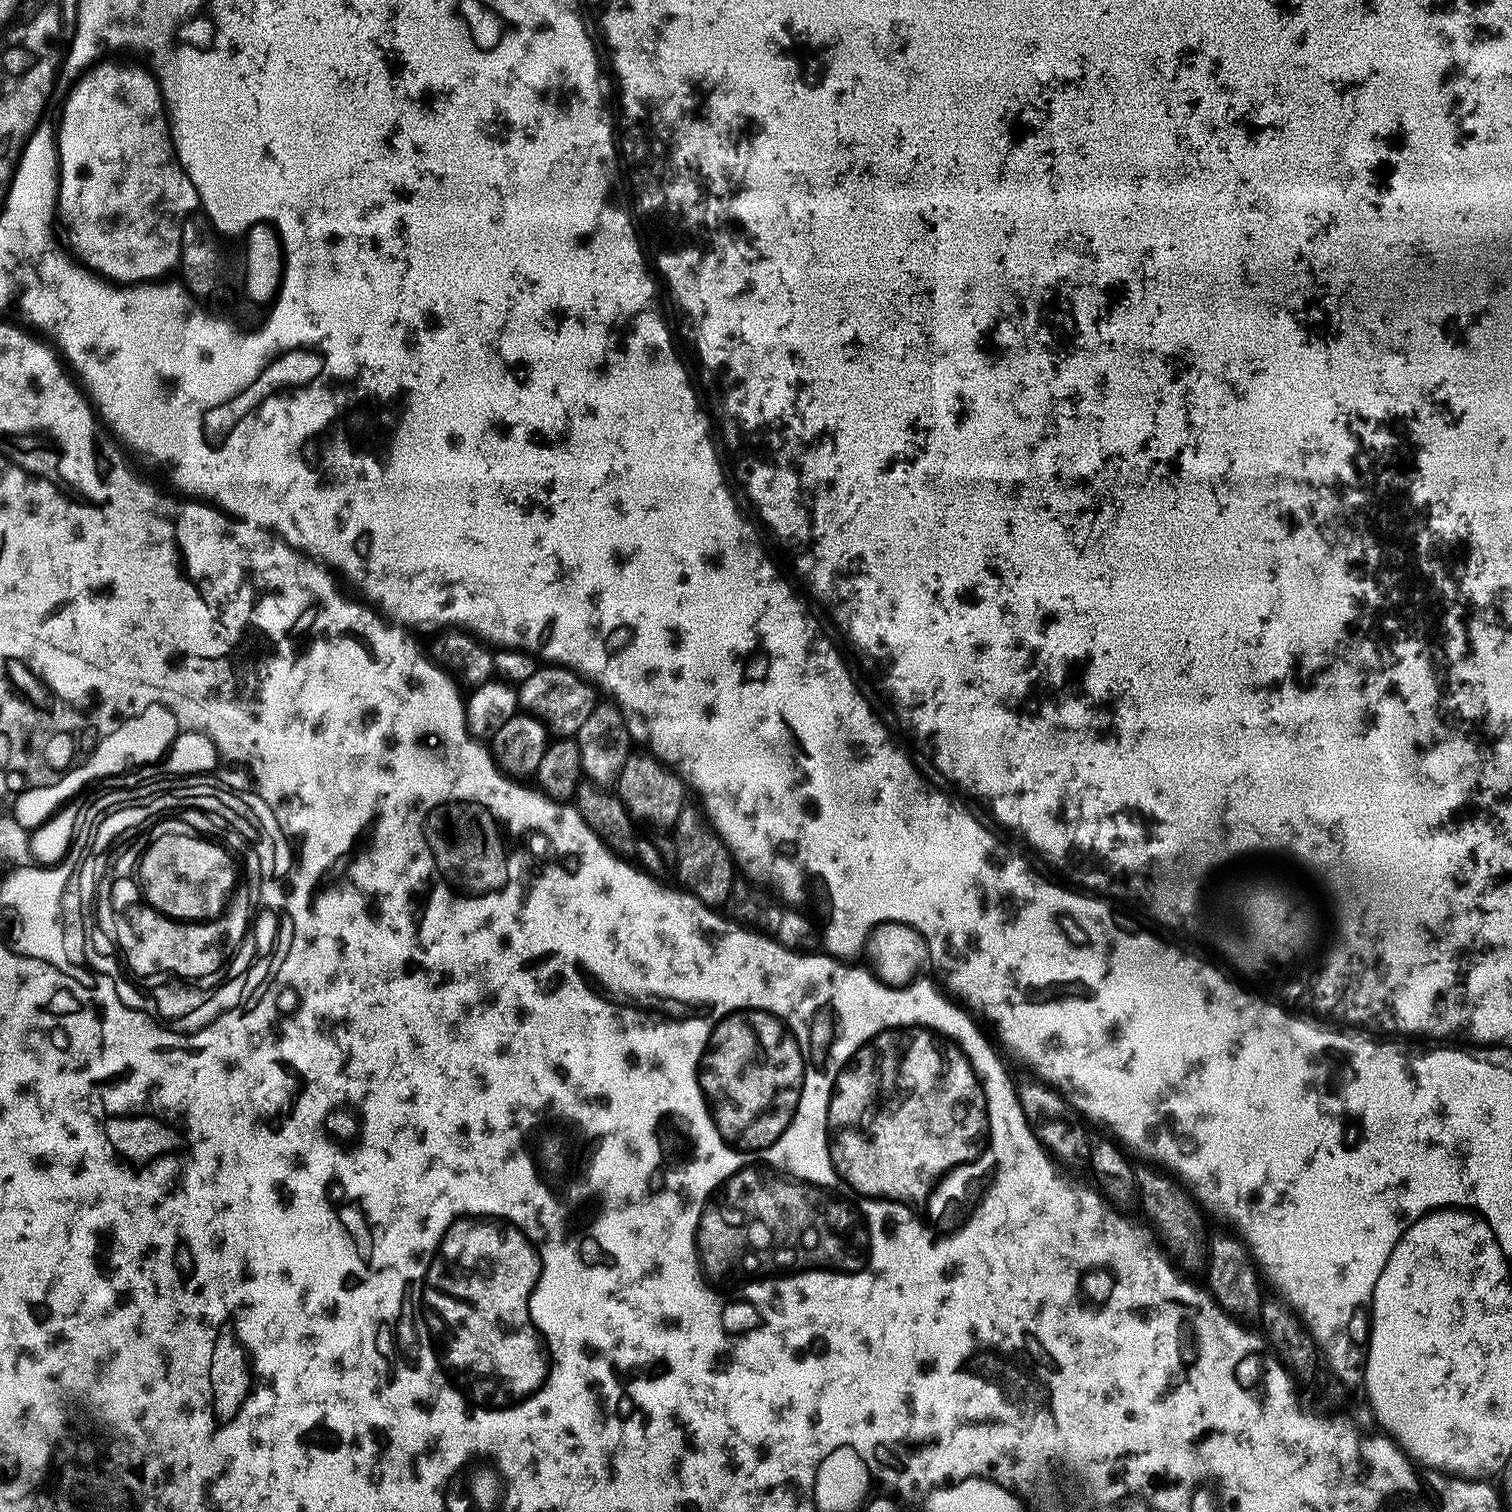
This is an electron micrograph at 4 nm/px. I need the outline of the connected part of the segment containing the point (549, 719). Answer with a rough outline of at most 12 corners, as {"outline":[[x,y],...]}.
{"outline":[[540,666],[518,704],[556,738],[572,738],[598,692],[578,672]]}

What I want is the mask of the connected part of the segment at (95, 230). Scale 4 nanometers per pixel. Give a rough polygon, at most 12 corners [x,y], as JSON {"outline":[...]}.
{"outline":[[147,67],[58,118],[71,247],[121,286],[180,263],[200,195]]}

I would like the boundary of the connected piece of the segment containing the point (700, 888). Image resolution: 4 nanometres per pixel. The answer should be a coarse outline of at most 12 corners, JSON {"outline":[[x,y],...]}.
{"outline":[[692,806],[674,829],[679,887],[719,909],[738,869]]}

